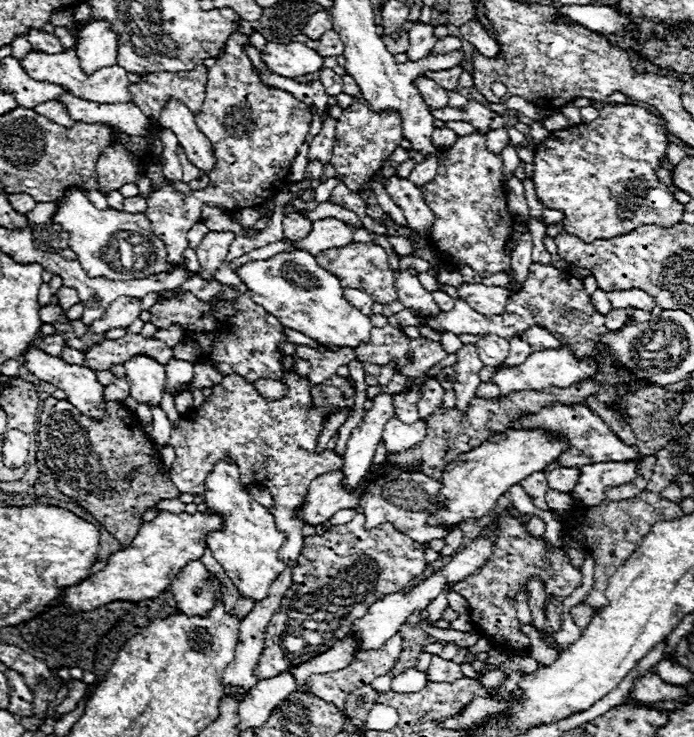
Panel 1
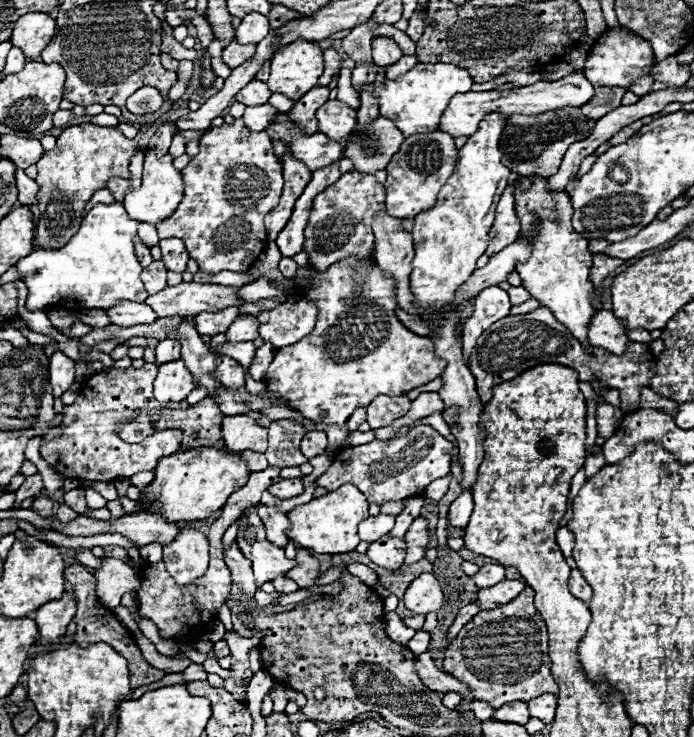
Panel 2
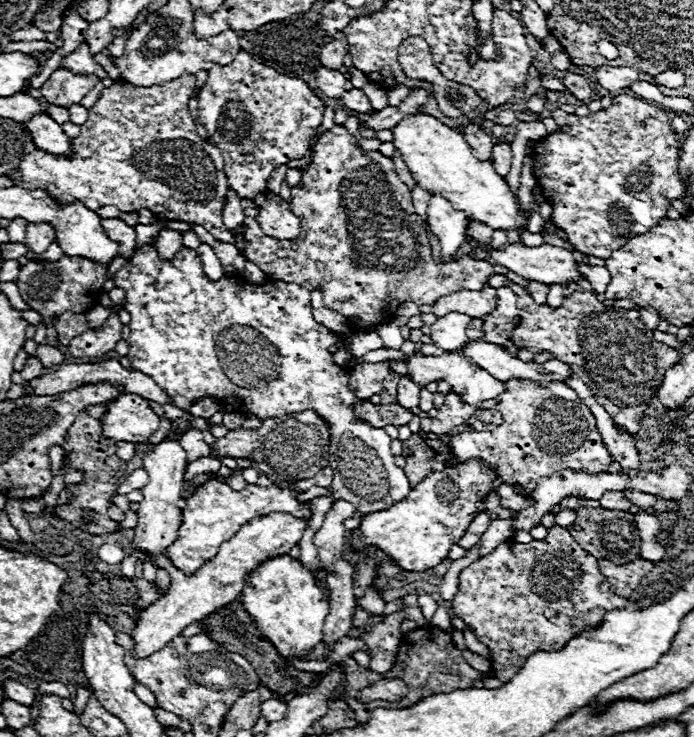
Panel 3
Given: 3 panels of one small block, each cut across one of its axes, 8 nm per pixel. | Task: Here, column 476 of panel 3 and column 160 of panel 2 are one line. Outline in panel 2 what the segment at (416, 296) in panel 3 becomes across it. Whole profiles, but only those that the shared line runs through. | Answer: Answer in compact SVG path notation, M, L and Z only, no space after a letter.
M154 260L148 268L142 270L140 278L144 282L144 288L148 290L148 294L156 294L160 290L166 288L166 268L164 268L164 262L162 260Z

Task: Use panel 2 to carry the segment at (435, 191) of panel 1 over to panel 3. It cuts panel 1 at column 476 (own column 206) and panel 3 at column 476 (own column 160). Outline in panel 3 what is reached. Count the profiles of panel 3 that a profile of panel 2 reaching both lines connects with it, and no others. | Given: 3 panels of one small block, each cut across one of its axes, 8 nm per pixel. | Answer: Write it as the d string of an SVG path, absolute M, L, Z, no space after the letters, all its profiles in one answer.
M468 220L468 236L470 238L476 238L476 240L480 240L480 242L484 242L484 244L488 244L490 240L492 240L492 230L490 230L490 226L486 226L486 224L482 224L482 222L474 222L474 220Z

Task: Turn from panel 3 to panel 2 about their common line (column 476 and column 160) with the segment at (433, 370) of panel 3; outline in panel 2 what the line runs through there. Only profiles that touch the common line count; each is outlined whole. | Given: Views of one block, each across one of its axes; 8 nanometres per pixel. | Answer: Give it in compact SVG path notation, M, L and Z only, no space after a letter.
M182 360L166 362L158 366L154 380L154 396L158 402L180 402L194 390L194 376Z

